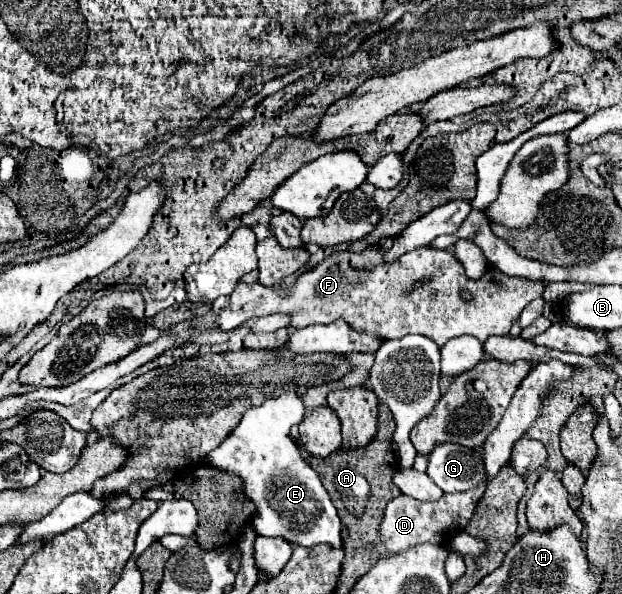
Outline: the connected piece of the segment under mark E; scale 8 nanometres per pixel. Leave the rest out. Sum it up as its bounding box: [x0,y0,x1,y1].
[208,390,342,548]

